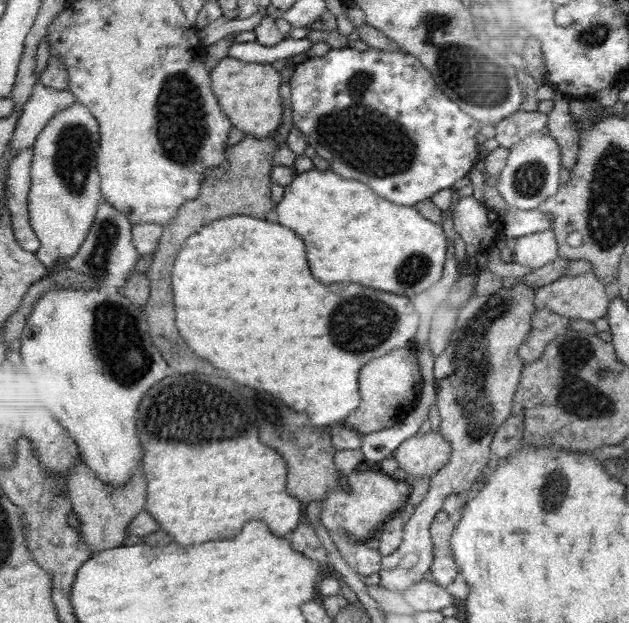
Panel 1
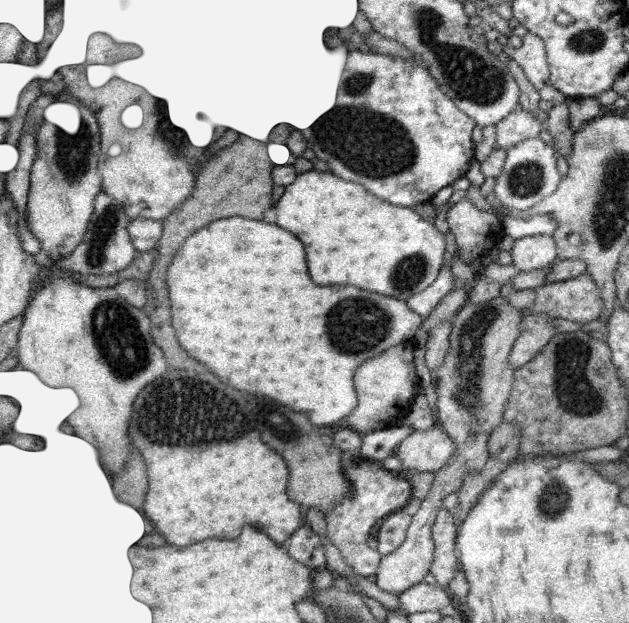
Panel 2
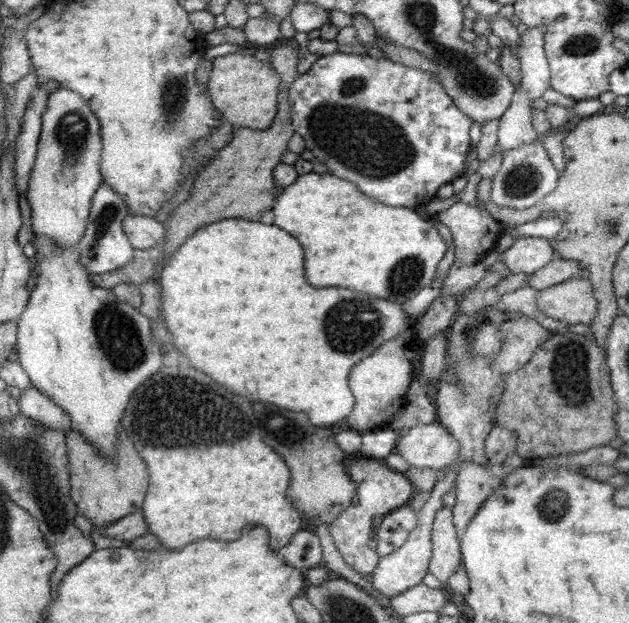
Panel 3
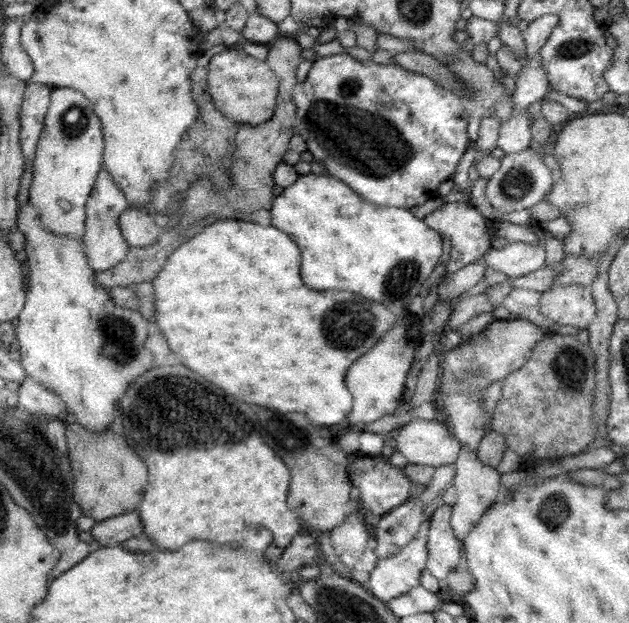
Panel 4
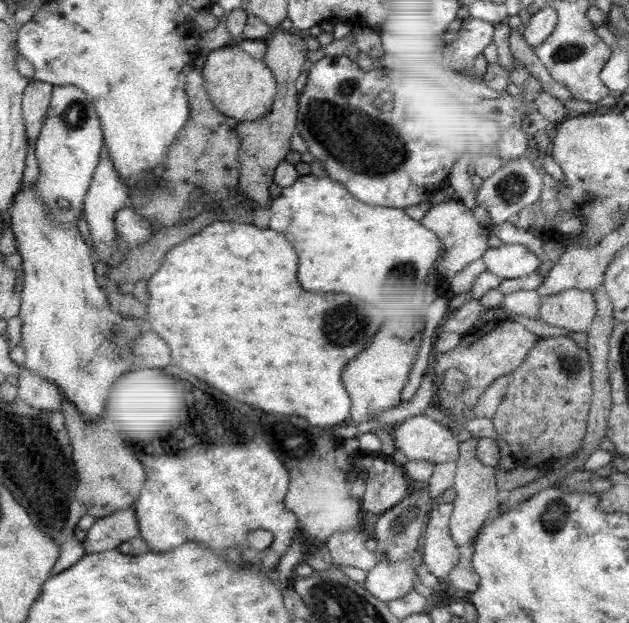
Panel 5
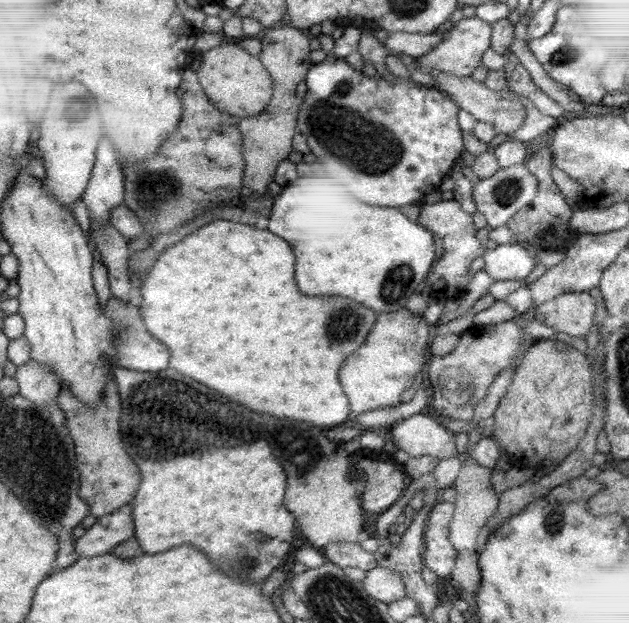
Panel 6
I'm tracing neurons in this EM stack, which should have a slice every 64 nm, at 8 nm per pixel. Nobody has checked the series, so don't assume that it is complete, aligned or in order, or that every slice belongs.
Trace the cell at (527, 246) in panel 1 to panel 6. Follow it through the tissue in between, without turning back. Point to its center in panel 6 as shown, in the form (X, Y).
(508, 262)

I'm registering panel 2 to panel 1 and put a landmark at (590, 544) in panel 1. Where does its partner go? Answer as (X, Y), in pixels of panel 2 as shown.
(590, 544)

